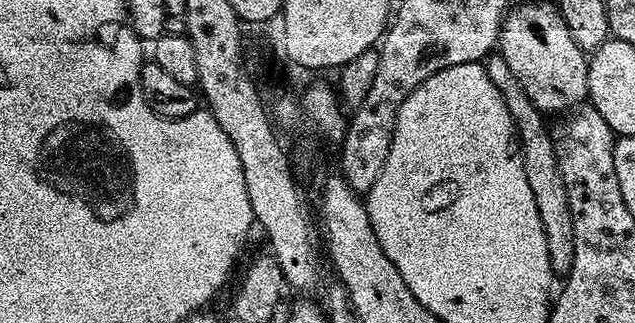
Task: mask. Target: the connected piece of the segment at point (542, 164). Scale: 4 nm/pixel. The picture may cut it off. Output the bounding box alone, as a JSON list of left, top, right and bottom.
[486,54,574,273]

